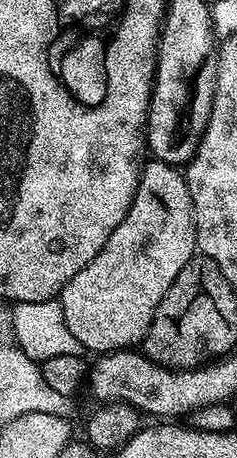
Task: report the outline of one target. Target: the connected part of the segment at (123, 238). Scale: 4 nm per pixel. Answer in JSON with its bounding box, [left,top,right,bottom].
[60,159,196,355]

